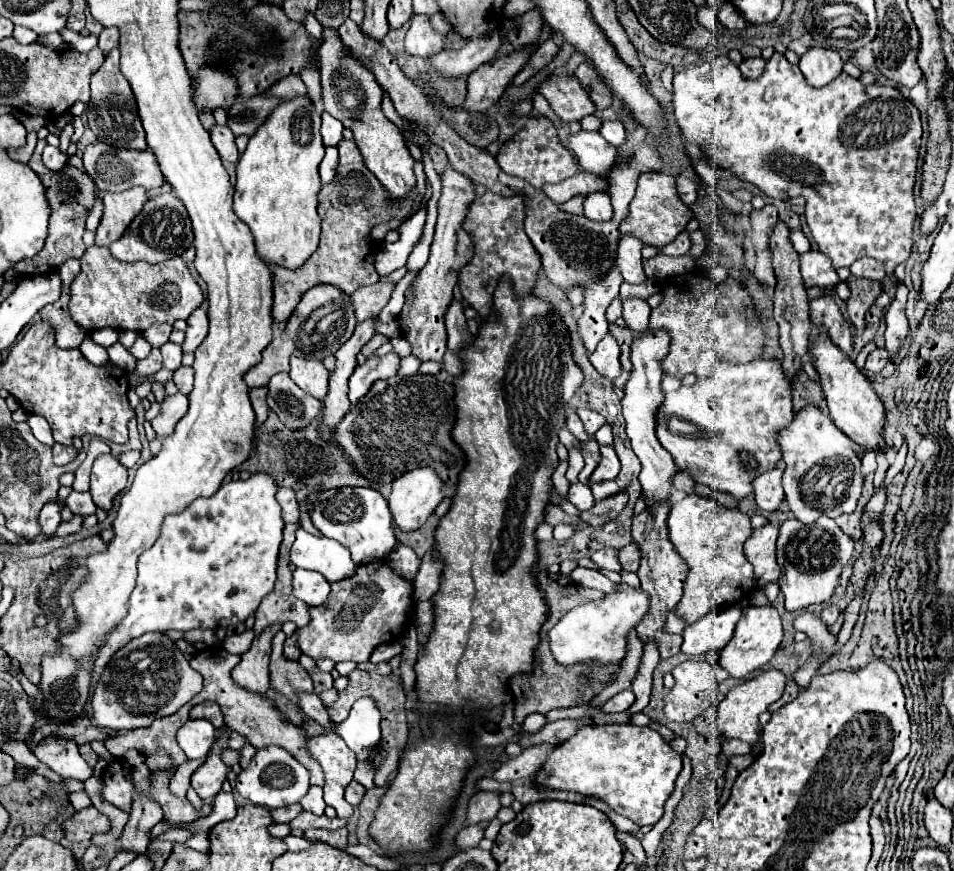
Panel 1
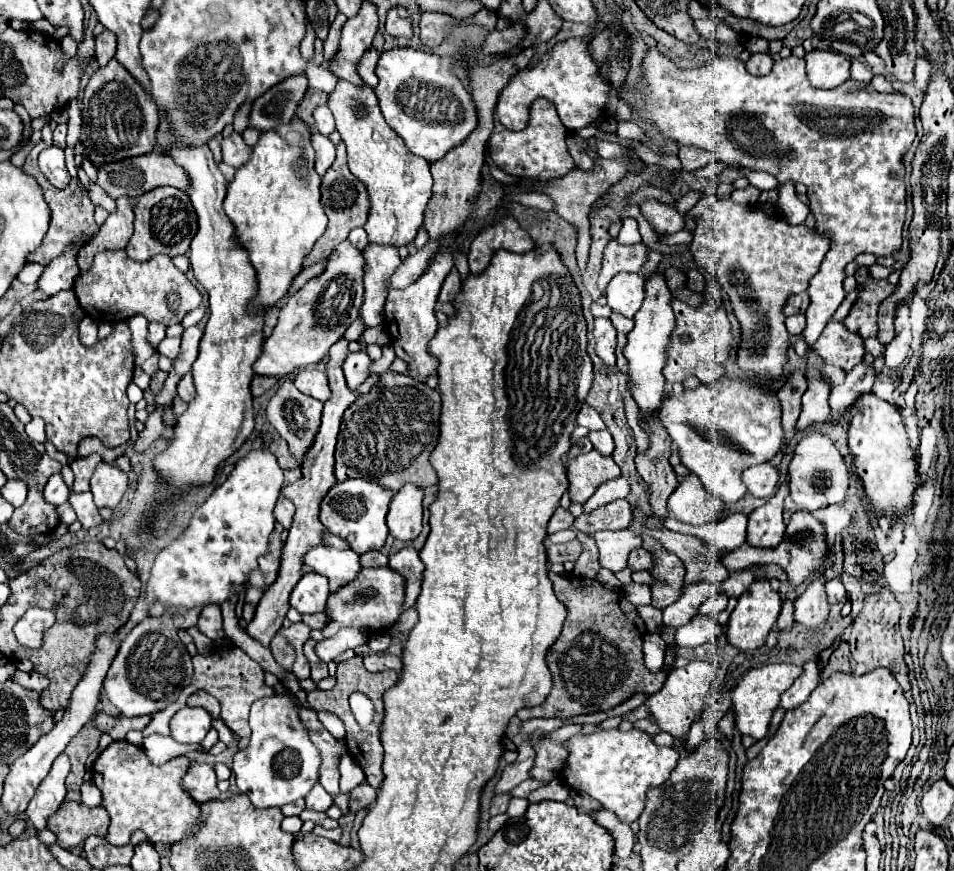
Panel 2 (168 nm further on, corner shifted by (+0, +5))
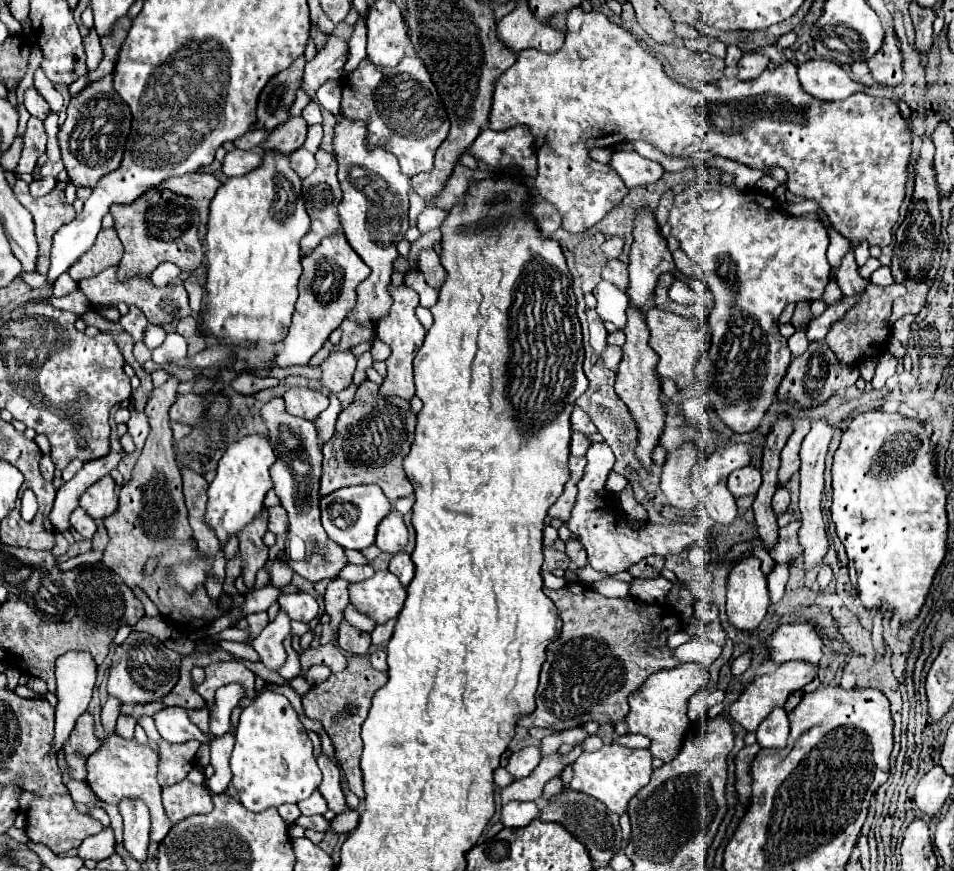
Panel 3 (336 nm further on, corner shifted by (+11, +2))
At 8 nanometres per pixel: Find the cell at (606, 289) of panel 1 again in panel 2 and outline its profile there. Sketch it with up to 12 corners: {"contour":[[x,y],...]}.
{"contour":[[611,239],[603,251],[599,289],[621,271],[641,271],[643,243]]}

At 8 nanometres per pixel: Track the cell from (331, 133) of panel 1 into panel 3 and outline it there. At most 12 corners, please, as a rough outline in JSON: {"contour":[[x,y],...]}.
{"contour":[[312,100],[304,110],[302,118],[308,124],[320,124],[320,106]]}

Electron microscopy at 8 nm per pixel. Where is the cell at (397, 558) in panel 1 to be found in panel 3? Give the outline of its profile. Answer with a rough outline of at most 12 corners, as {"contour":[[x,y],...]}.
{"contour":[[406,552],[394,554],[388,570],[402,586],[414,578],[414,562]]}

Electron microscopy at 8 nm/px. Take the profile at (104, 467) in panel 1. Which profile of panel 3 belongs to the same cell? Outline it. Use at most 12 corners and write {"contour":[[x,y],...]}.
{"contour":[[110,476],[80,496],[80,506],[94,518],[118,508],[116,482]]}

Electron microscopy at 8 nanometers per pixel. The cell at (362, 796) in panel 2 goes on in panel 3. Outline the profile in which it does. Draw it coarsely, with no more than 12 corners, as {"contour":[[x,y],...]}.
{"contour":[[346,808],[332,820],[338,834],[352,832],[358,826],[360,812]]}

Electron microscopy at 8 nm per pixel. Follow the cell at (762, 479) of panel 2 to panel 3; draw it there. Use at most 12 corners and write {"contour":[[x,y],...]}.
{"contour":[[738,468],[728,478],[728,490],[738,496],[756,494],[760,470]]}

